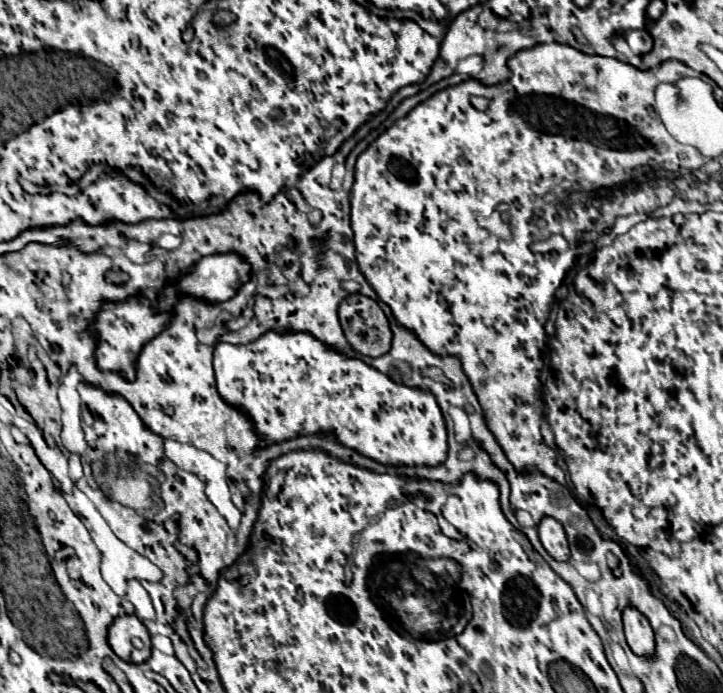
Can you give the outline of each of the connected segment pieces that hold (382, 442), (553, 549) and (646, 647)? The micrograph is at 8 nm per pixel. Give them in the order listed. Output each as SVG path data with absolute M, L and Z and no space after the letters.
M267 332L243 346L219 342L213 368L219 394L251 416L261 444L333 432L347 448L383 464L437 466L447 458L445 418L431 392L395 384L377 368L327 348L309 332Z
M545 516L539 524L537 524L537 532L541 538L541 544L545 546L545 550L555 556L557 560L569 560L569 544L567 544L567 536L563 532L563 526L559 524L559 520L551 520L551 516Z
M627 606L623 610L623 626L625 626L627 644L635 654L647 656L647 654L653 652L653 648L655 648L655 632L653 632L649 620L637 608Z

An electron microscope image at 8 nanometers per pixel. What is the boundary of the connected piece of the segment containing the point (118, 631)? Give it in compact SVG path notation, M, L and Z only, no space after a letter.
M119 616L113 620L109 628L109 646L121 660L131 664L141 664L151 656L149 632L137 616Z

